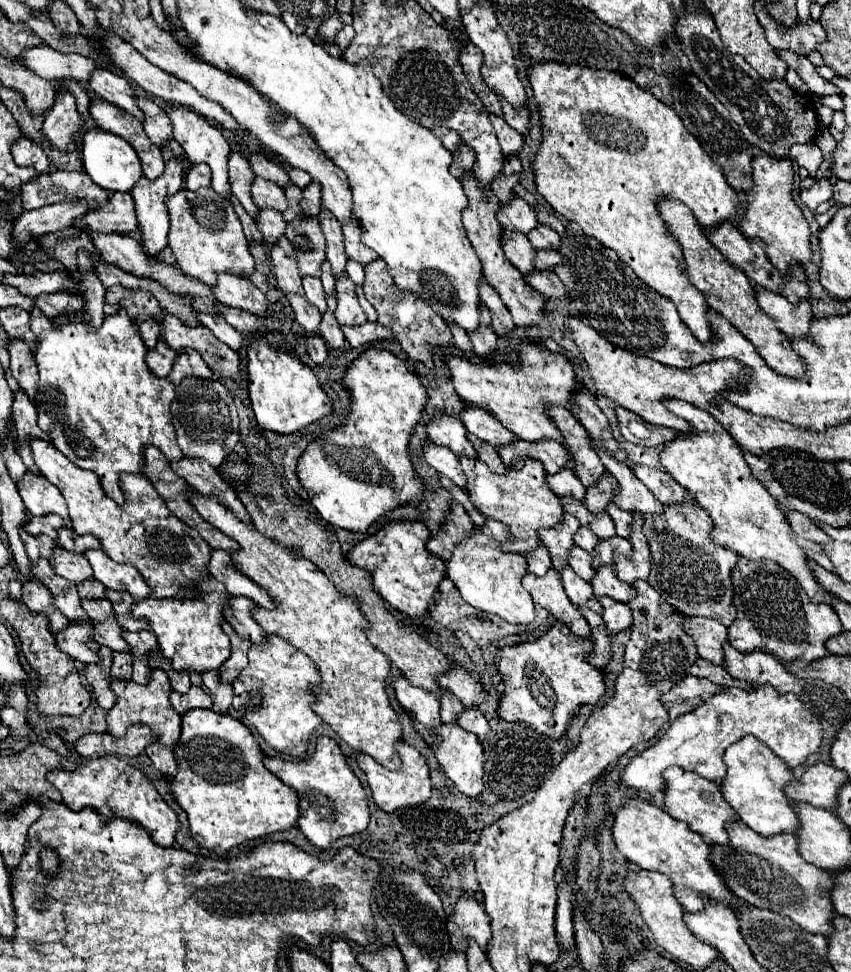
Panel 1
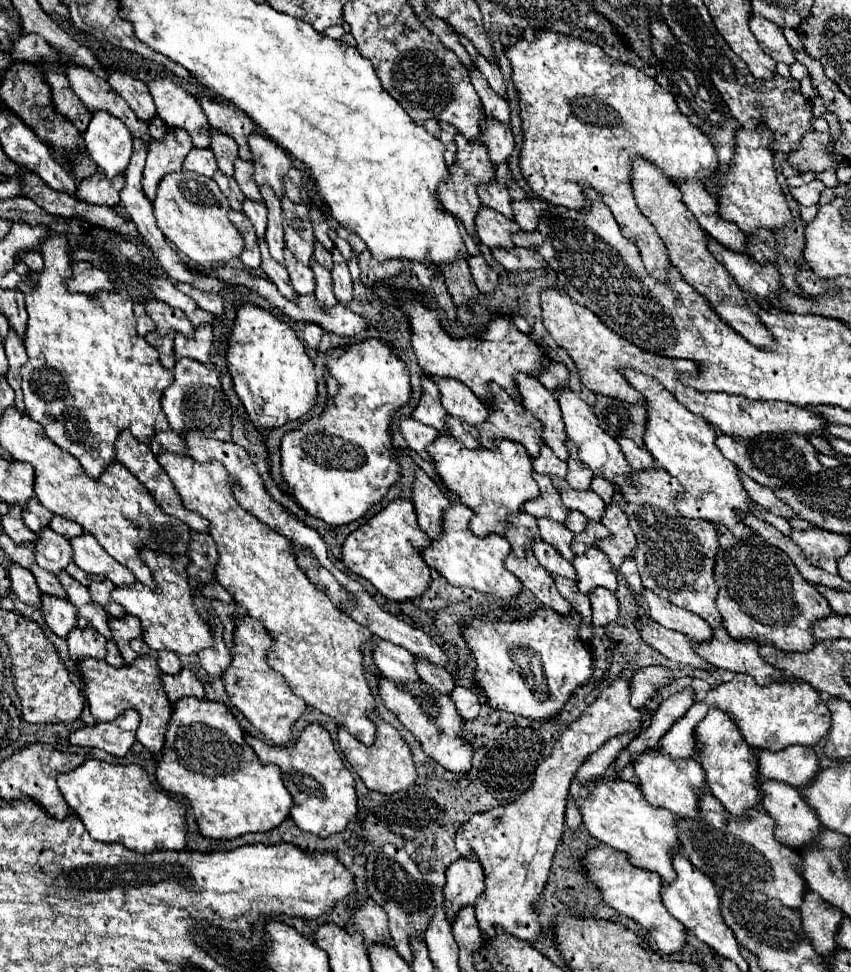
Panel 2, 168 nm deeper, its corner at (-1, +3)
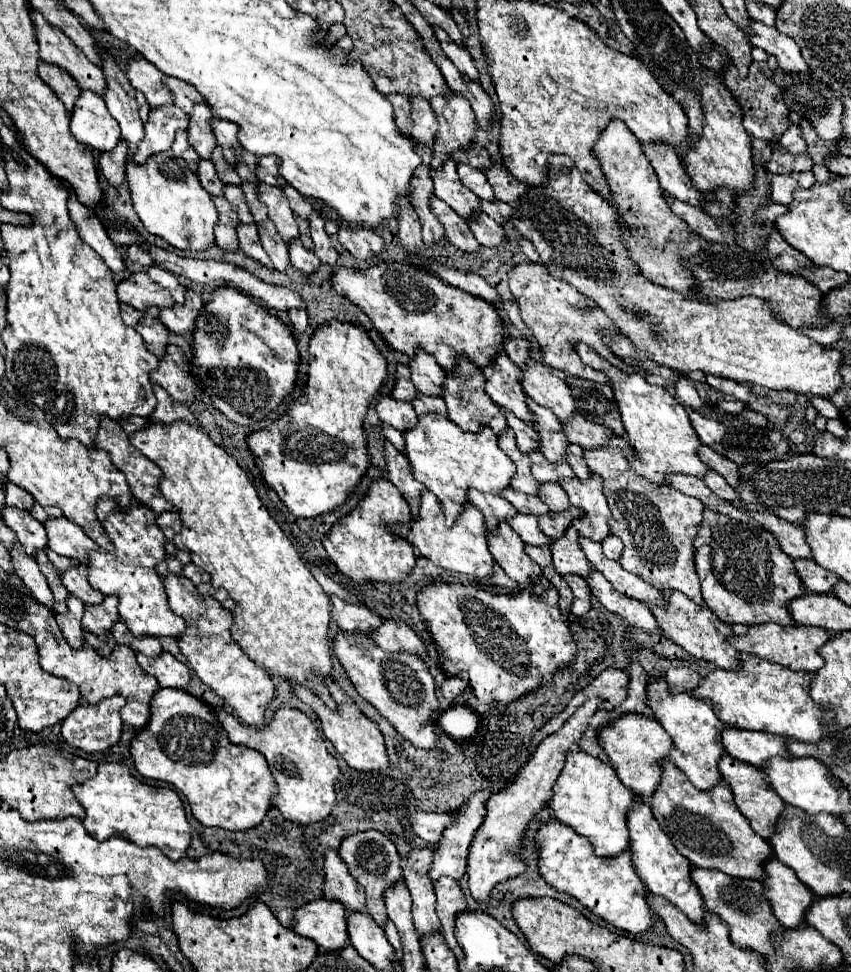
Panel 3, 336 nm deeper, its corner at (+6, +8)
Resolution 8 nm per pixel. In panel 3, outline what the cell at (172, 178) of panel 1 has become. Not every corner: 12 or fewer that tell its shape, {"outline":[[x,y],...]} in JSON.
{"outline":[[178,106],[152,108],[144,140],[134,154],[142,164],[170,150],[178,130],[188,130]]}

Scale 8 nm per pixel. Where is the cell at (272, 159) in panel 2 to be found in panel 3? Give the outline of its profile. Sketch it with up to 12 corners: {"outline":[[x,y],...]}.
{"outline":[[214,118],[212,128],[230,164],[238,164],[238,126]]}

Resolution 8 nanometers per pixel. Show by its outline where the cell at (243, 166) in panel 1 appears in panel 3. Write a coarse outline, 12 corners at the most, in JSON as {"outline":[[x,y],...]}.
{"outline":[[196,104],[188,114],[188,140],[200,158],[218,146],[210,108]]}

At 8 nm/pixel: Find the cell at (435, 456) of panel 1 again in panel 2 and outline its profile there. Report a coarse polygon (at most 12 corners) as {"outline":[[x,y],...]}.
{"outline":[[399,419],[399,429],[409,447],[429,461],[425,447],[437,439],[437,429]]}

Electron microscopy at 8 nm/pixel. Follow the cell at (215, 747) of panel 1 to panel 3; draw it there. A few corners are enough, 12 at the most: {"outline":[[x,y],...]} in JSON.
{"outline":[[160,688],[130,746],[202,826],[250,830],[278,790],[214,710]]}

